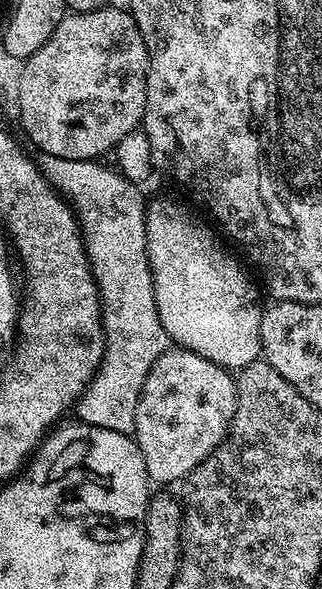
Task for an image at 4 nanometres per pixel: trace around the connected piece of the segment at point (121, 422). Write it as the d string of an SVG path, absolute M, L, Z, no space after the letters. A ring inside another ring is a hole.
M40 155L37 163L43 177L75 210L103 315L105 354L91 385L75 405L74 415L79 415L76 417L89 426L101 426L131 436L137 422L137 402L145 378L149 378L153 362L157 362L169 347L167 331L165 326L161 326L157 314L147 257L147 204L139 193L138 183L127 180L114 167L106 168L98 159L74 160Z

